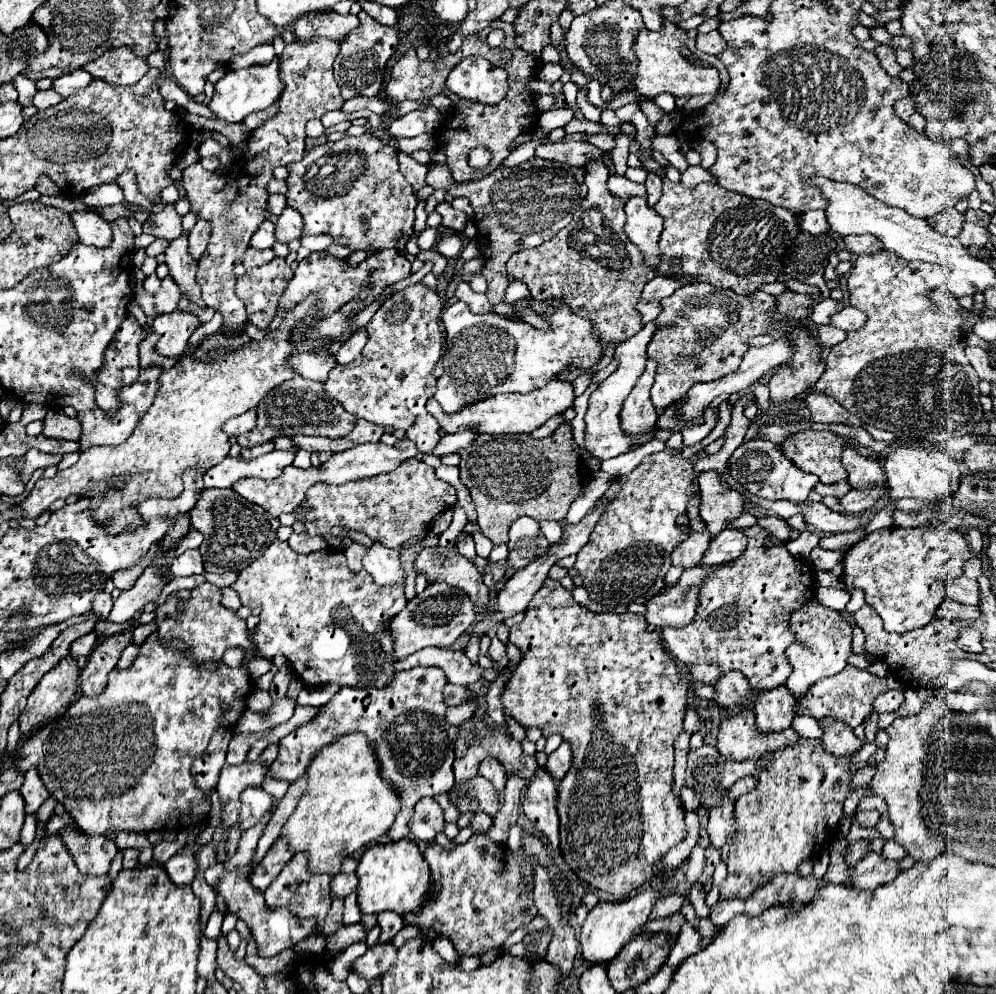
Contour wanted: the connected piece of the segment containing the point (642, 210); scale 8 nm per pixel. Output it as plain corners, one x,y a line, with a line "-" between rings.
632,196
626,206
626,234
628,238
644,252
644,262
650,268
656,268
656,258
660,256
660,250
656,250
656,240
662,230
662,218
654,208
648,206
646,198

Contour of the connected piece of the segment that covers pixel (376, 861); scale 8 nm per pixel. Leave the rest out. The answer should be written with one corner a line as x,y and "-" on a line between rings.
408,838
370,846
358,862
356,876
358,876
356,894
358,894
358,906
362,914
380,914
384,910
406,914
418,910
424,902
424,894
430,888
428,864
422,858
416,842

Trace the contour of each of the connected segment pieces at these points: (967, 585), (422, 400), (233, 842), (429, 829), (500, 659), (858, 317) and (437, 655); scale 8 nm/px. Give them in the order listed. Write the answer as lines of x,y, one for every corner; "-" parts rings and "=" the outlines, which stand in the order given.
966,576
954,580
948,586
948,596
966,606
980,606
980,590
976,580
968,580
=
422,284
392,294
366,324
368,342
362,354
346,366
334,366
324,382
326,394
342,404
346,412
384,428
402,428
422,454
430,454
440,438
438,420
426,412
426,402
434,396
438,382
432,370
444,344
440,314
438,294
=
234,824
228,830
228,838
226,838
226,858
232,858
234,856
236,848
238,848
238,842
240,842
240,834
242,834
242,830
240,830
238,824
=
422,798
410,820
410,832
416,840
432,842
444,830
444,812
434,798
=
496,636
492,638
492,644
490,644
490,650
488,650
488,656
492,662
496,662
496,666
504,668
508,664
508,654
506,654
506,644
500,642
=
846,304
840,312
836,312
832,316
832,326
844,330
844,332
850,332
850,330
858,330
860,326
864,326
866,322
866,314
850,304
=
424,648
396,662
396,670
408,670
416,666
436,666
442,668
452,684
472,686
482,678
480,666
474,666
464,652
454,652
450,648

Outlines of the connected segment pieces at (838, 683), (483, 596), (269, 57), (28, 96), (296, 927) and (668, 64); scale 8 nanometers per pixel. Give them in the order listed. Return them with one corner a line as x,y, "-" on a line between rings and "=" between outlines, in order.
846,666
840,674
836,676
828,676
820,682
816,682
816,686
810,690
806,700
800,700
796,704
795,715
812,716
812,718
822,718
822,716
832,716
836,720
846,722
848,726
856,728
858,724
862,724
874,710
874,700
876,696
888,692
890,688
902,688
900,682
894,676
888,678
878,678
870,672
858,670
854,666
=
426,546
416,554
414,568
424,574
430,584
446,582
450,586
466,590
466,594
476,602
476,608
484,612
488,608
488,586
482,582
476,566
462,556
456,546
=
272,44
268,46
256,46
256,50
250,50
248,54
240,54
236,58
232,58
230,68
232,70
238,70
238,68
250,68
250,66
264,66
264,64
270,64
274,60
274,48
=
18,74
16,78
14,78
14,88
18,90
18,100
20,100
20,104
22,106
30,106
32,104
32,98
34,98
34,94
38,92
38,88
36,88
36,82
34,80
30,80
30,78
26,78
26,76
22,76
22,74
=
224,872
216,884
216,892
224,898
228,912
234,912
236,916
240,916
246,922
246,926
250,928
250,932
256,938
256,944
258,944
262,956
274,956
286,948
294,948
300,940
310,936
312,930
316,928
316,922
296,918
292,912
288,912
284,908
274,908
274,910
268,908
260,890
256,890
248,878
244,878
244,876
240,878
236,872
=
664,22
662,30
650,32
642,30
634,42
634,54
638,56
638,72
636,72
636,90
646,96
648,100
654,100
656,96
668,92
674,98
688,98
688,96
700,96
700,94
716,94
720,86
718,70
710,64
696,64
694,60
682,56
680,46
684,46
688,40
688,32
672,22

